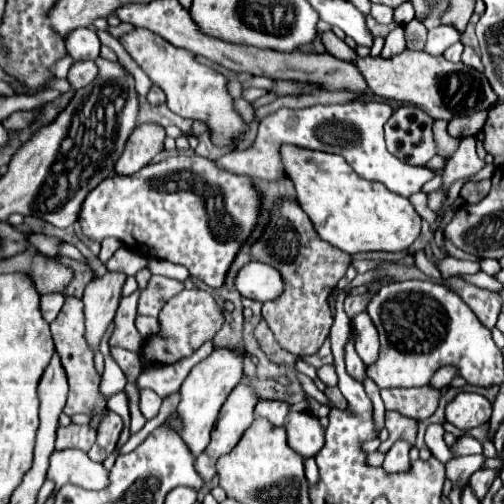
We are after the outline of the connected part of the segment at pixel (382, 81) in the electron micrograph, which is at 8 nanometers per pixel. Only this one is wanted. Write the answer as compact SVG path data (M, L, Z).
M325 32L321 34L323 44L327 48L329 54L337 56L337 58L353 58L361 70L361 74L365 76L369 90L381 98L389 98L389 100L399 100L403 104L413 104L425 112L429 112L435 120L451 120L453 116L459 114L475 114L475 112L483 112L493 108L499 100L497 94L493 92L493 88L489 86L487 78L483 72L473 70L471 66L465 66L463 62L449 62L443 56L429 56L425 52L409 52L405 50L403 54L395 56L395 58L359 58L355 50L351 50L343 40L339 40L333 32Z

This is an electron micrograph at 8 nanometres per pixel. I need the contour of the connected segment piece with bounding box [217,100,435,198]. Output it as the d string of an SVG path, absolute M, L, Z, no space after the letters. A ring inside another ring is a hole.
M379 100L347 102L347 104L333 104L333 106L309 106L303 110L279 108L277 112L267 114L265 118L259 120L257 138L251 148L243 152L231 150L223 154L217 160L217 164L225 170L231 170L233 174L245 174L251 178L275 182L285 176L279 150L283 144L293 144L299 148L339 154L351 164L351 168L361 178L383 182L391 192L409 198L411 194L421 192L423 184L429 182L435 176L435 172L421 166L409 166L387 152L385 140L383 140L383 126L391 114L393 114L393 108Z

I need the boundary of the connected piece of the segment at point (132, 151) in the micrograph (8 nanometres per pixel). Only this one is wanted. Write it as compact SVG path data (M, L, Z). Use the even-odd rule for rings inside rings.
M141 124L139 128L135 128L125 144L121 158L115 164L113 174L135 174L143 166L147 166L159 152L163 152L163 140L165 130L157 124Z

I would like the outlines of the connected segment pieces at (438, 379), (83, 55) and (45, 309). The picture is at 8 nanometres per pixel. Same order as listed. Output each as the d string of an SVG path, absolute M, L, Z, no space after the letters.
M443 366L441 370L437 370L435 372L435 376L433 376L433 380L431 380L431 384L435 386L435 388L445 388L445 386L449 386L451 384L451 380L453 378L457 378L459 374L457 374L457 370L455 370L455 366Z
M77 28L67 34L67 52L75 62L81 60L95 60L99 56L101 40L91 28Z
M47 294L47 296L41 296L41 314L43 318L51 324L59 310L63 308L63 302L65 302L65 296L63 294Z

